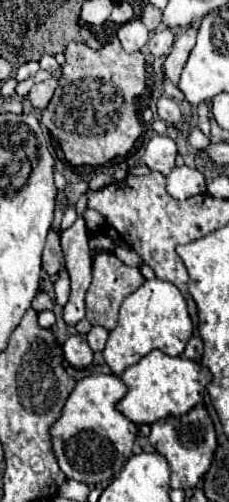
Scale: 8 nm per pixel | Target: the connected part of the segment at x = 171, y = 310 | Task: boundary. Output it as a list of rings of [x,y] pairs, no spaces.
[[[148,280],[134,294],[130,294],[120,308],[118,326],[110,332],[104,348],[104,358],[114,374],[122,374],[128,366],[136,364],[142,356],[152,350],[162,350],[168,356],[180,356],[186,342],[192,336],[192,320],[186,308],[186,300],[180,290],[164,280]]]

